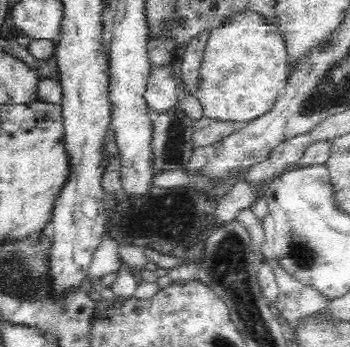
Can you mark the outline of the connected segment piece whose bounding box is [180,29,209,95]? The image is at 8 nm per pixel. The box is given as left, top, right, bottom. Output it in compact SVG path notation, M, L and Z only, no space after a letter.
M204 29L197 35L194 35L189 40L189 43L186 44L186 50L181 56L181 82L184 85L184 88L189 90L190 94L193 95L197 90L197 80L203 59L203 50L206 46L208 37L208 29Z

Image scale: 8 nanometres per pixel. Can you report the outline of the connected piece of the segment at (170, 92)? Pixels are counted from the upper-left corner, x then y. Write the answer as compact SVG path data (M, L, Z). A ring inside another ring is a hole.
M174 64L152 67L143 94L147 107L157 115L175 108L178 81L172 75Z

